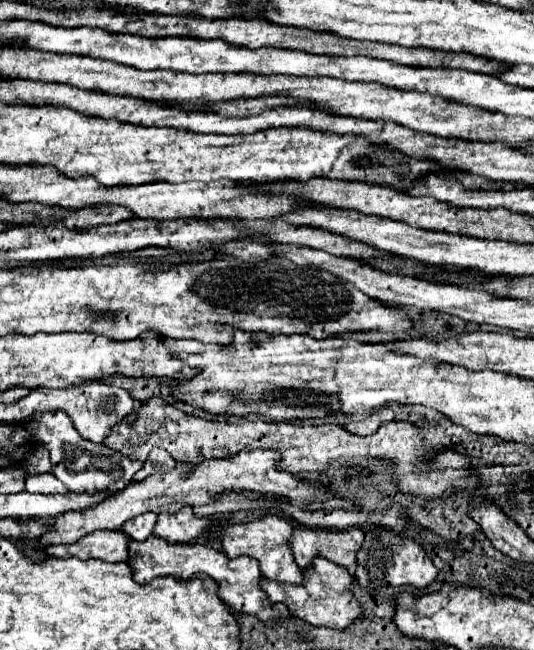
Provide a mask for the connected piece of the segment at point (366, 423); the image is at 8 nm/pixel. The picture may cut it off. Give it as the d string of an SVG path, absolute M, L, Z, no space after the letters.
M383 408L383 410L371 414L371 416L363 418L363 420L357 420L357 422L349 422L349 424L345 424L345 428L347 428L349 432L353 432L353 434L367 436L367 434L373 434L383 422L391 420L391 416L393 416L391 410L389 410L389 408Z

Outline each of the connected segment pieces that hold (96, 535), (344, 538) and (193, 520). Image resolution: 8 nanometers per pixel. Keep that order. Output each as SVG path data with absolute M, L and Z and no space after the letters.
M95 530L83 536L75 544L59 544L59 546L41 546L49 556L71 558L77 556L81 560L99 558L105 562L127 562L131 538L121 530Z
M295 528L291 536L291 548L295 562L301 570L311 568L313 558L327 558L339 566L355 568L357 552L363 546L363 530L319 530L319 528Z
M183 508L177 514L159 514L153 534L171 544L187 544L199 538L207 530L209 522L211 518L199 518L191 508Z

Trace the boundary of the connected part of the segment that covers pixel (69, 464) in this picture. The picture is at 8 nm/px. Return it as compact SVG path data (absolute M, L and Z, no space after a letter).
M43 412L29 418L31 438L35 442L45 442L45 448L51 452L53 474L61 480L71 492L97 492L97 490L123 490L131 484L133 474L143 466L143 462L123 458L123 454L111 450L105 444L95 444L85 440L75 430L71 418L65 412Z

